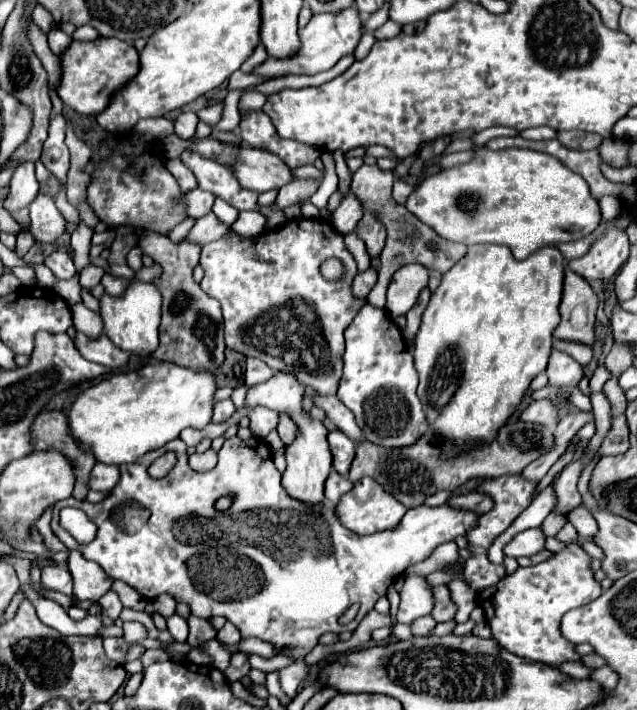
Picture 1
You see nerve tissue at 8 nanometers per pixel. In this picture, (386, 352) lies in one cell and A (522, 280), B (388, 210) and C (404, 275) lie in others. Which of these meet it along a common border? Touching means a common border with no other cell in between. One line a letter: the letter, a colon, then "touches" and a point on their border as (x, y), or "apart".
A: touches (417, 393)
B: touches (375, 306)
C: touches (389, 315)

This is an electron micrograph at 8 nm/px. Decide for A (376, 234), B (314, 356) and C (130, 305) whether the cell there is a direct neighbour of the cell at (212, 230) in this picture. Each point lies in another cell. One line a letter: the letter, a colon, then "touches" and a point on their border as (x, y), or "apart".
A: apart
B: touches (217, 239)
C: apart

